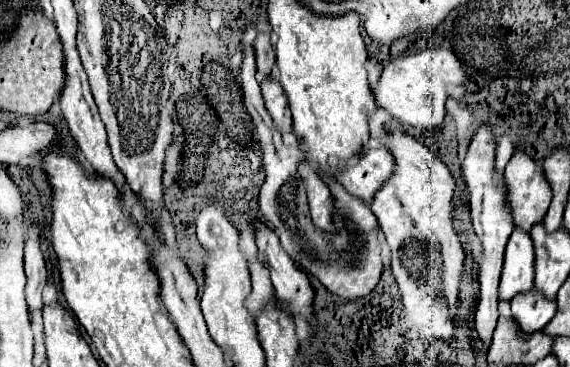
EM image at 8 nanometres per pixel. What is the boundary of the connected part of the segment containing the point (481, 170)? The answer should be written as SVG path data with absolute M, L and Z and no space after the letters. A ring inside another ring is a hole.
M489 124L479 126L479 130L475 132L465 152L463 178L471 192L469 204L471 204L473 230L483 242L483 254L485 254L485 260L479 264L479 302L477 302L477 312L475 312L475 328L479 332L479 338L485 342L485 346L489 346L493 326L497 324L497 318L499 318L497 300L499 300L499 278L501 278L501 268L503 268L503 250L509 240L509 232L513 232L513 216L509 210L511 206L505 198L507 184L495 166L495 136Z

